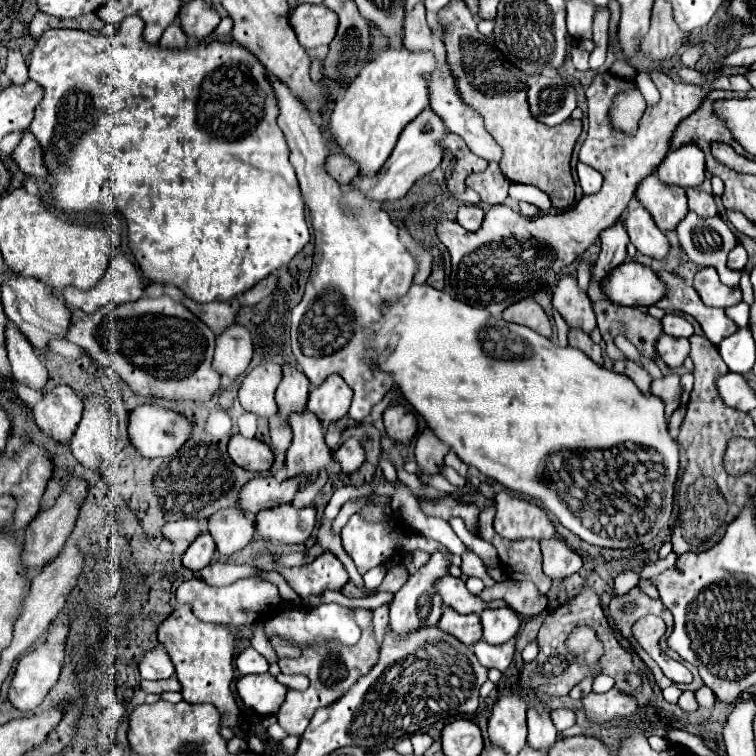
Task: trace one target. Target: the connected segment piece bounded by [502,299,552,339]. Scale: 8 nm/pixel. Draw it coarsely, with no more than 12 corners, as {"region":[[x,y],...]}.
{"region":[[534,299],[510,305],[506,321],[552,337],[548,315]]}

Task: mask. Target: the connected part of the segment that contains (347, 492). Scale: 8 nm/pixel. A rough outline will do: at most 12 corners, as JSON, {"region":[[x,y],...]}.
{"region":[[368,484],[337,488],[324,510],[334,520],[346,502],[371,494]]}

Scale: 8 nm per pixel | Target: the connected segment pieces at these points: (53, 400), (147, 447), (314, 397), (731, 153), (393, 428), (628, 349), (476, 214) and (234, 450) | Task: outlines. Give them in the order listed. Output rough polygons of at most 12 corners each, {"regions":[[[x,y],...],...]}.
{"regions":[[[68,385],[32,407],[44,435],[68,445],[82,399]],[[142,405],[128,437],[142,457],[168,457],[190,437],[176,411]],[[332,375],[310,391],[306,409],[324,425],[348,413],[352,389]],[[712,143],[716,161],[742,173],[740,155],[726,143]],[[404,405],[384,411],[384,433],[396,443],[410,443],[418,431]],[[616,337],[616,345],[626,357],[640,363],[636,347],[626,337]],[[476,205],[458,209],[458,223],[466,231],[482,225],[484,211]],[[234,435],[228,455],[238,467],[266,473],[274,455],[264,441]]]}

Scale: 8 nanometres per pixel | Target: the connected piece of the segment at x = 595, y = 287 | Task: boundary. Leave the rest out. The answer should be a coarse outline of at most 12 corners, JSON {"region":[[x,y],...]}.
{"region":[[618,225],[600,233],[602,251],[592,269],[590,301],[604,299],[600,283],[626,261],[628,233]]}

